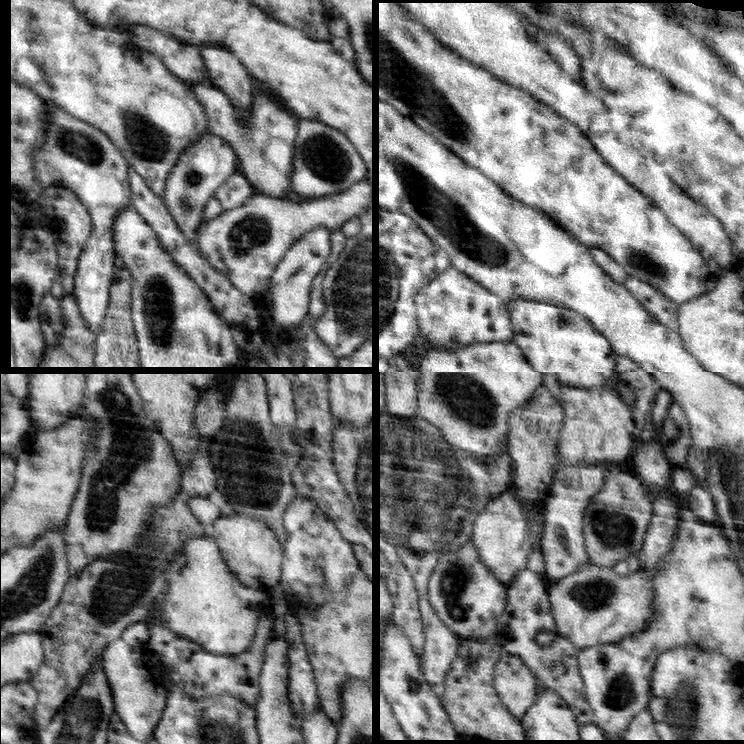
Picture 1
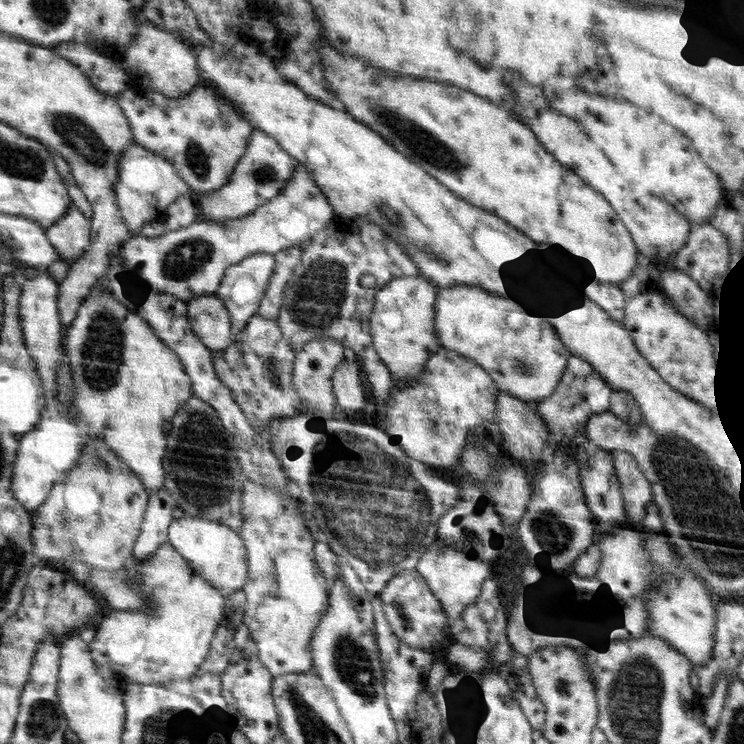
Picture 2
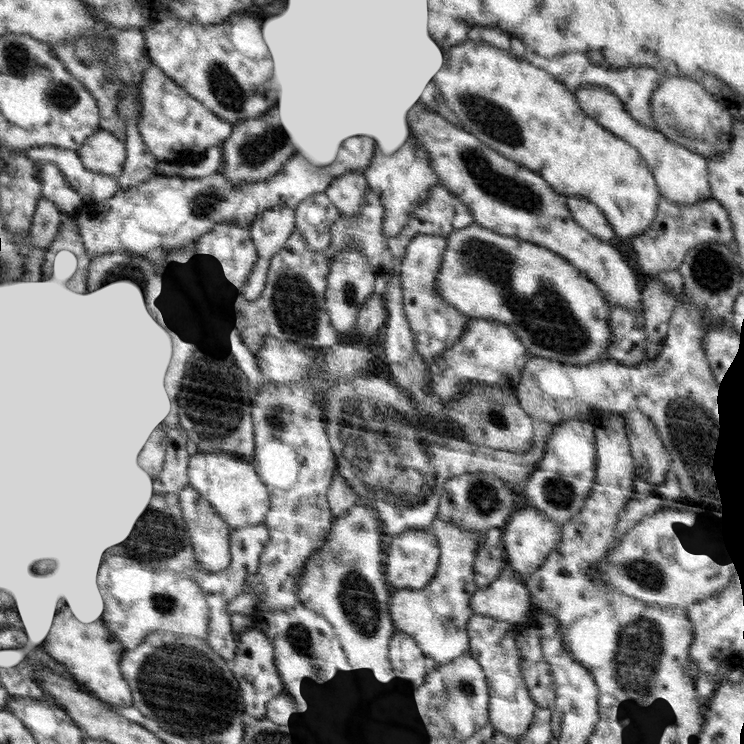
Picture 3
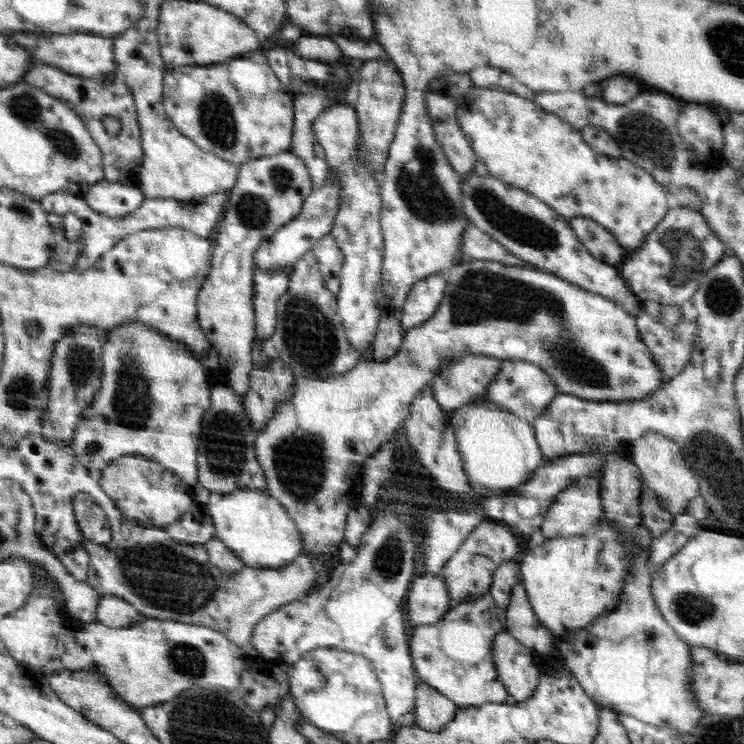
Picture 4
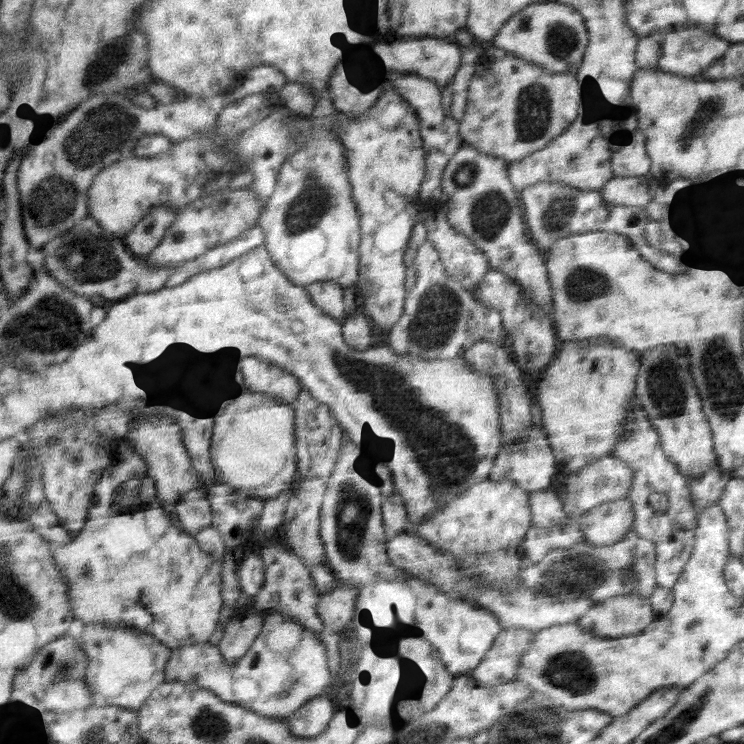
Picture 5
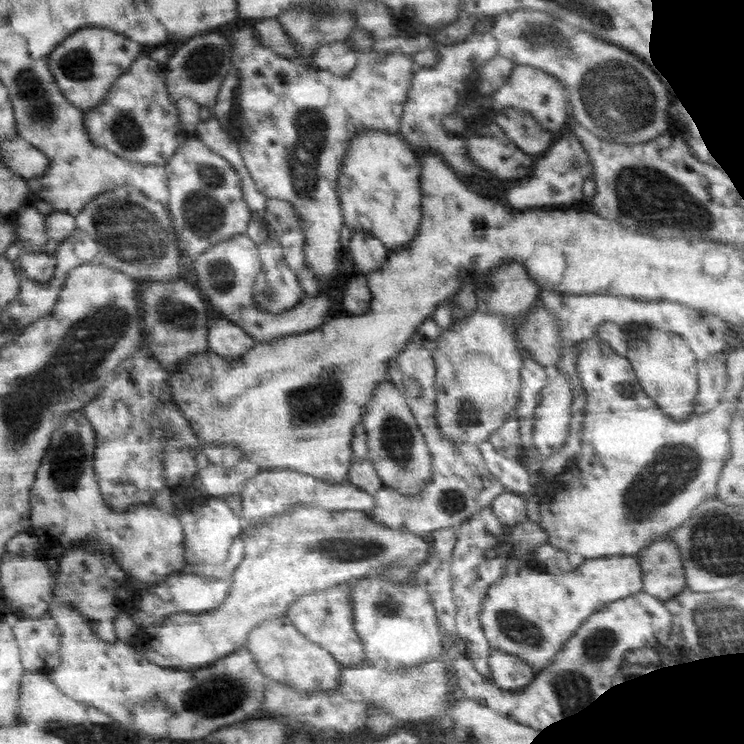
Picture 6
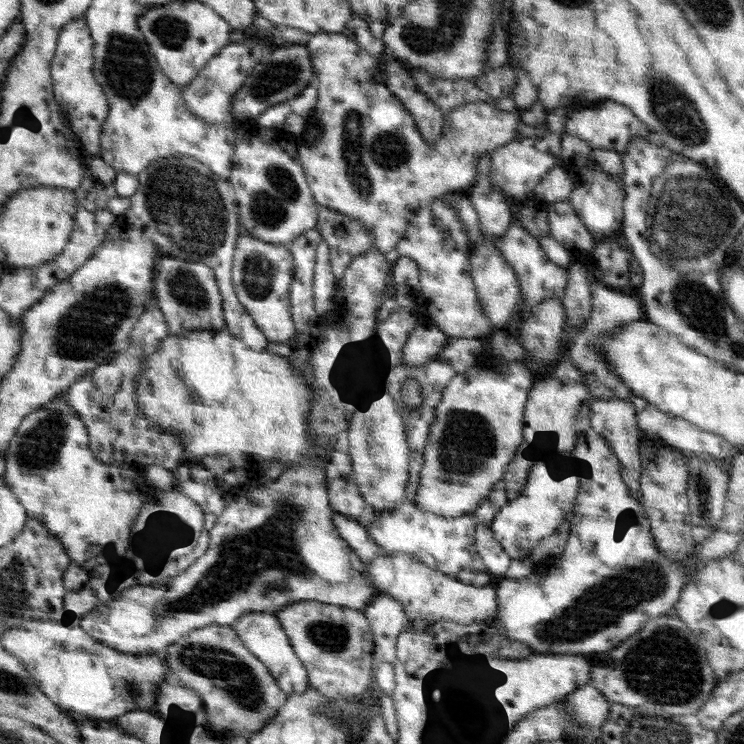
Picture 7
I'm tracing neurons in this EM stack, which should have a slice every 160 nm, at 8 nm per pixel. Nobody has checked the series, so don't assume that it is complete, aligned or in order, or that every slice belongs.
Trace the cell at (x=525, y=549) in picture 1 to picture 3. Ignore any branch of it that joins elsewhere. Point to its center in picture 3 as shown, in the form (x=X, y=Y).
(x=437, y=618)

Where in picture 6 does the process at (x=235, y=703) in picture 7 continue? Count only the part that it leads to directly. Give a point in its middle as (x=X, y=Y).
(x=283, y=652)

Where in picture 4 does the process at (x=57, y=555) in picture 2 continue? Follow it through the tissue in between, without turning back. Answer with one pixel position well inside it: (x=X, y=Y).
(x=153, y=496)

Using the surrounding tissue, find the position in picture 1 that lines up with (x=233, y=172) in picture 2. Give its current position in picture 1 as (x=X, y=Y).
(x=287, y=156)

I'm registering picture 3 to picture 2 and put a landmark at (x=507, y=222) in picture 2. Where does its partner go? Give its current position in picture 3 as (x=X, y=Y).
(x=540, y=181)

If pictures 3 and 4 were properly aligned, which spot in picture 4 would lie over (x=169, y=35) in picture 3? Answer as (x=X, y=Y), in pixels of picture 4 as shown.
(x=173, y=85)

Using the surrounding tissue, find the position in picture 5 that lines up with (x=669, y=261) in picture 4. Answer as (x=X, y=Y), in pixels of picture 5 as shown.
(x=74, y=261)

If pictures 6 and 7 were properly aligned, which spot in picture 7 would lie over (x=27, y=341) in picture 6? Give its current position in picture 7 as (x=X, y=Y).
(x=57, y=288)

